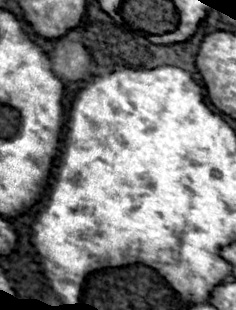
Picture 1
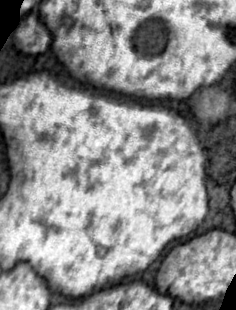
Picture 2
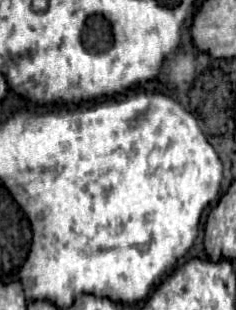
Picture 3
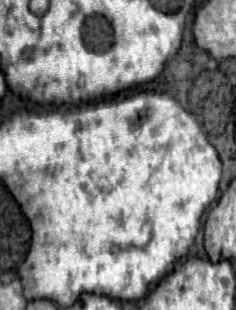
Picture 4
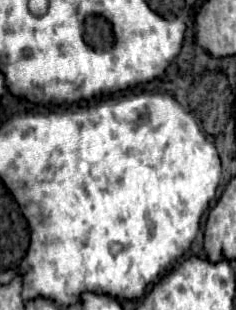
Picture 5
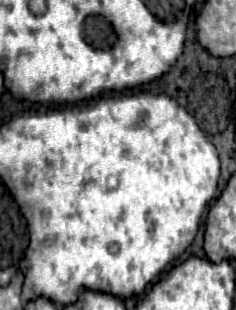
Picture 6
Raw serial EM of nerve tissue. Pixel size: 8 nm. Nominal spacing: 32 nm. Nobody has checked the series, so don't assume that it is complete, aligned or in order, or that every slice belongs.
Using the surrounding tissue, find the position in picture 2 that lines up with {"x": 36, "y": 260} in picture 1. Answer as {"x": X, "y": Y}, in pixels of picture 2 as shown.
{"x": 11, "y": 75}

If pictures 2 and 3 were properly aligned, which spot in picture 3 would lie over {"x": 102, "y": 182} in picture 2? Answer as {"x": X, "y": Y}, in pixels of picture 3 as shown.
{"x": 115, "y": 186}

